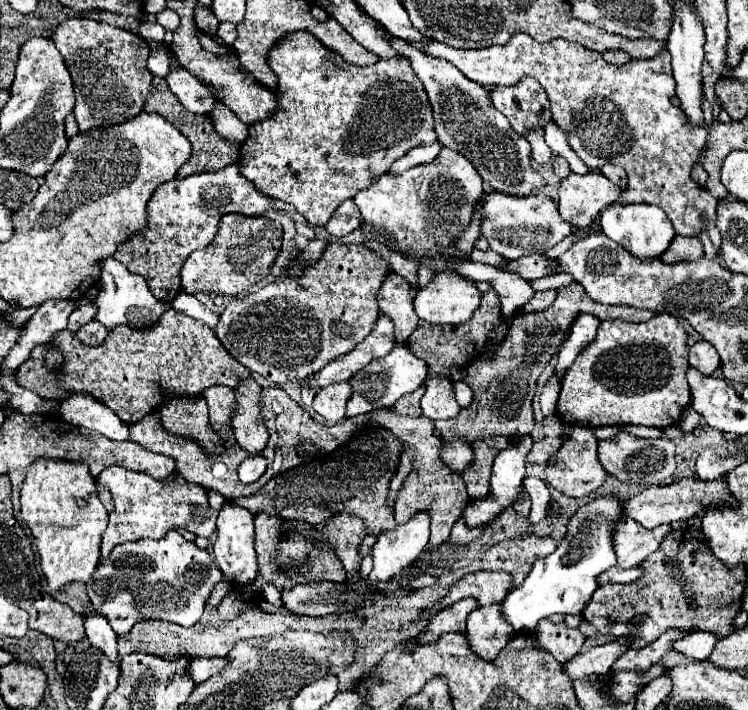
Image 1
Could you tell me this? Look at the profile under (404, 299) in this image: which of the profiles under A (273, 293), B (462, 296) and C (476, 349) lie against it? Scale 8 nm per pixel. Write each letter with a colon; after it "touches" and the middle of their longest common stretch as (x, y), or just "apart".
A: touches (377, 291)
B: touches (413, 307)
C: touches (413, 331)

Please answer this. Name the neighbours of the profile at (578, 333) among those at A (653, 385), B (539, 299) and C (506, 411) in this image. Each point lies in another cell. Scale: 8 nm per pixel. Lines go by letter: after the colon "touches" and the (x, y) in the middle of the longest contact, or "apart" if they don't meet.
A: touches (582, 349)
B: apart
C: touches (574, 319)

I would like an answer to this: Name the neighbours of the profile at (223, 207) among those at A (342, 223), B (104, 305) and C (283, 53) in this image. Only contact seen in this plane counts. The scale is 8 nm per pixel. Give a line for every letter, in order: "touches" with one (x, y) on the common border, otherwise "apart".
A: apart
B: touches (143, 277)
C: touches (253, 182)

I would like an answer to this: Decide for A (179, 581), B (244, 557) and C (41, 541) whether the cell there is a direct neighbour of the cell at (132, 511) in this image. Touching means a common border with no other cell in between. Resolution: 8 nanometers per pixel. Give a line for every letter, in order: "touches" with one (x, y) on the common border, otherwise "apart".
A: touches (135, 540)
B: touches (216, 523)
C: touches (102, 535)

